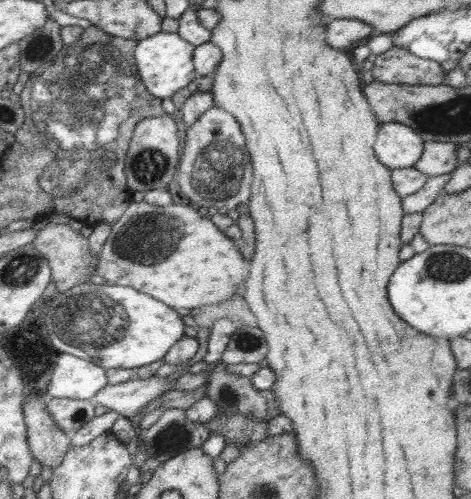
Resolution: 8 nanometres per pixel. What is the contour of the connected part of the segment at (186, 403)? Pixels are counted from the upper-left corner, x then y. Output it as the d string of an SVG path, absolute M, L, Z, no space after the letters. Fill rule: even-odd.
M208 383L200 385L197 389L191 389L190 391L181 391L173 389L167 393L163 393L160 397L157 397L155 400L151 401L147 407L139 412L135 413L132 423L136 426L140 419L142 419L146 414L157 410L159 407L165 409L176 408L183 411L187 410L189 407L192 407L195 403L198 403L201 399L204 399L208 391Z

